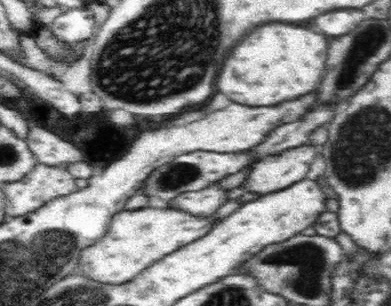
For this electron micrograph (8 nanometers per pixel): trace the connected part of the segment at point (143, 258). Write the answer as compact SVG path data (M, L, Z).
M146 207L118 212L112 216L106 233L80 252L78 273L100 285L126 286L167 255L204 237L211 228L210 219L193 218L170 208Z

